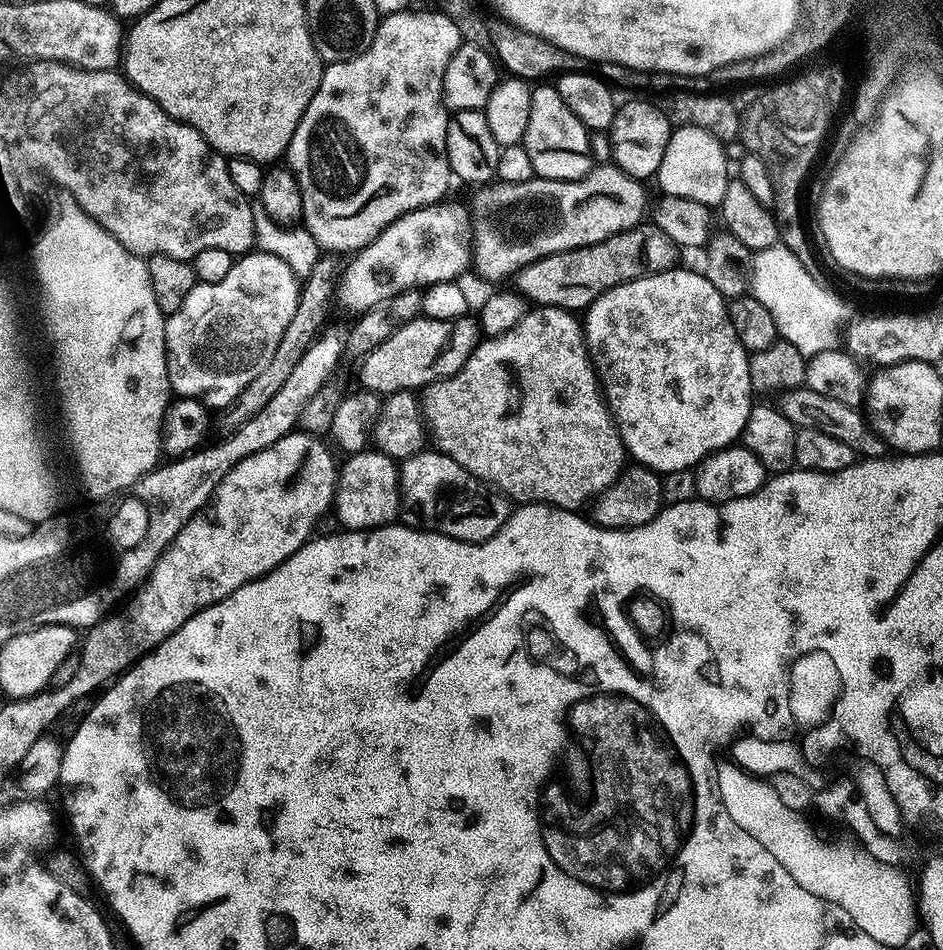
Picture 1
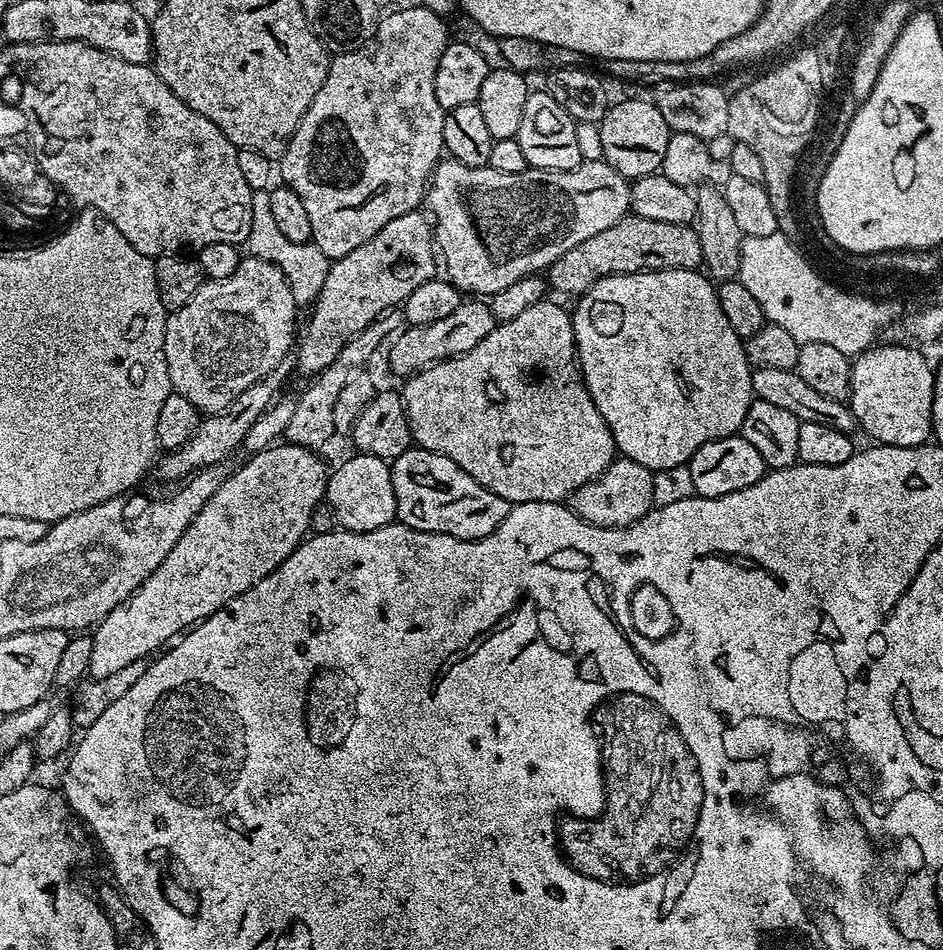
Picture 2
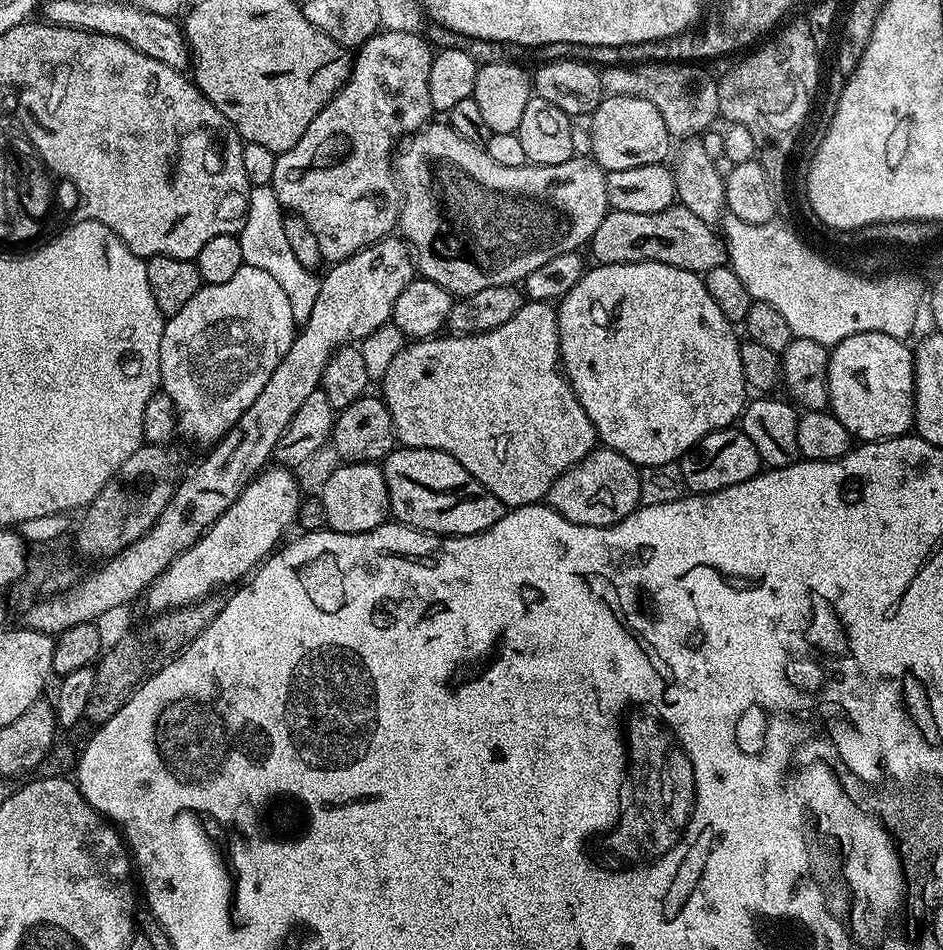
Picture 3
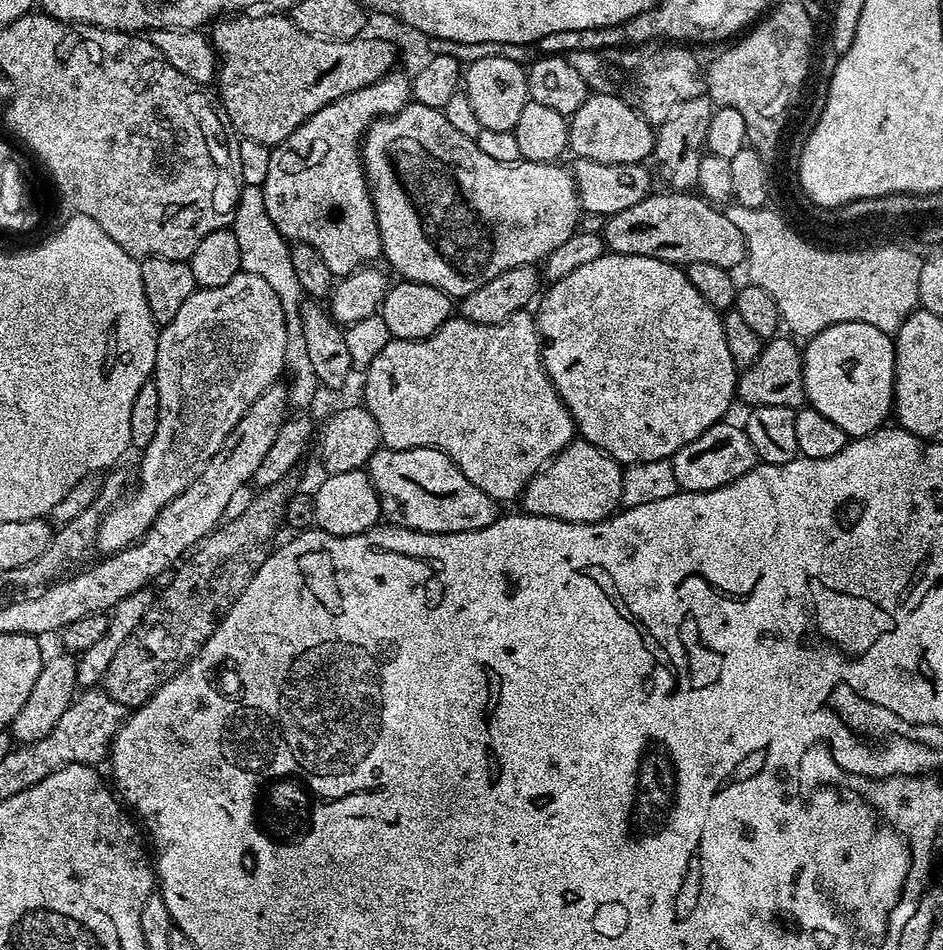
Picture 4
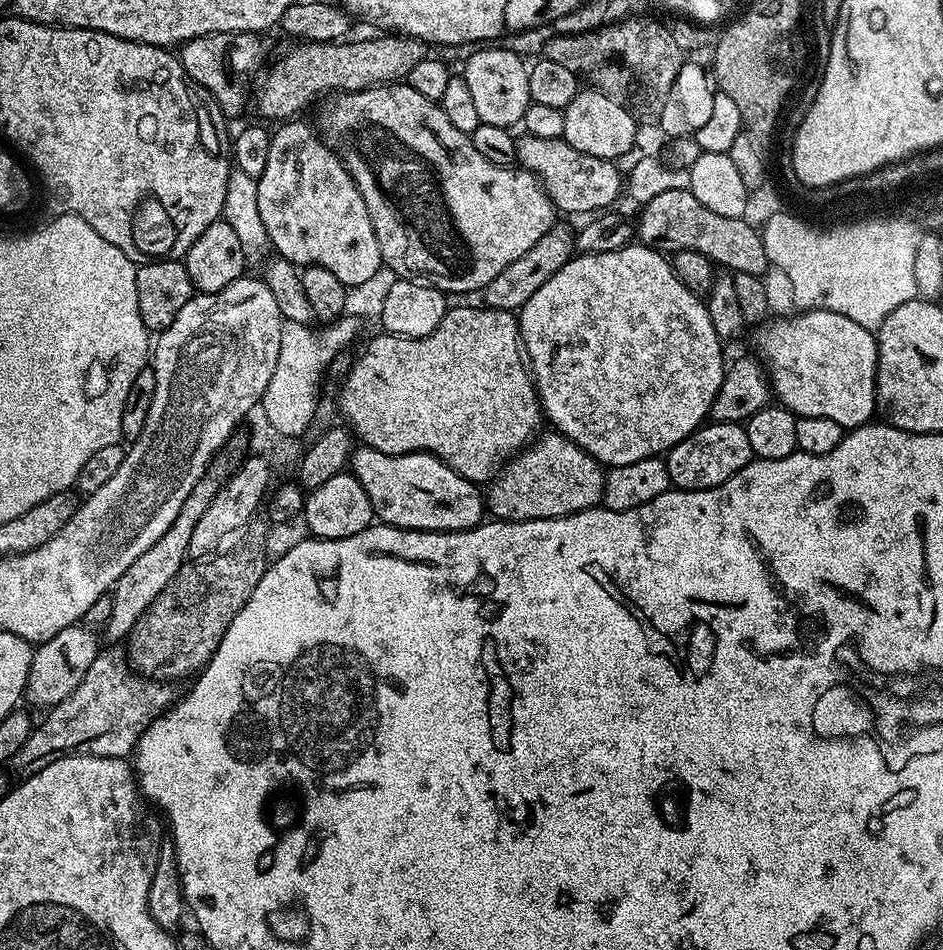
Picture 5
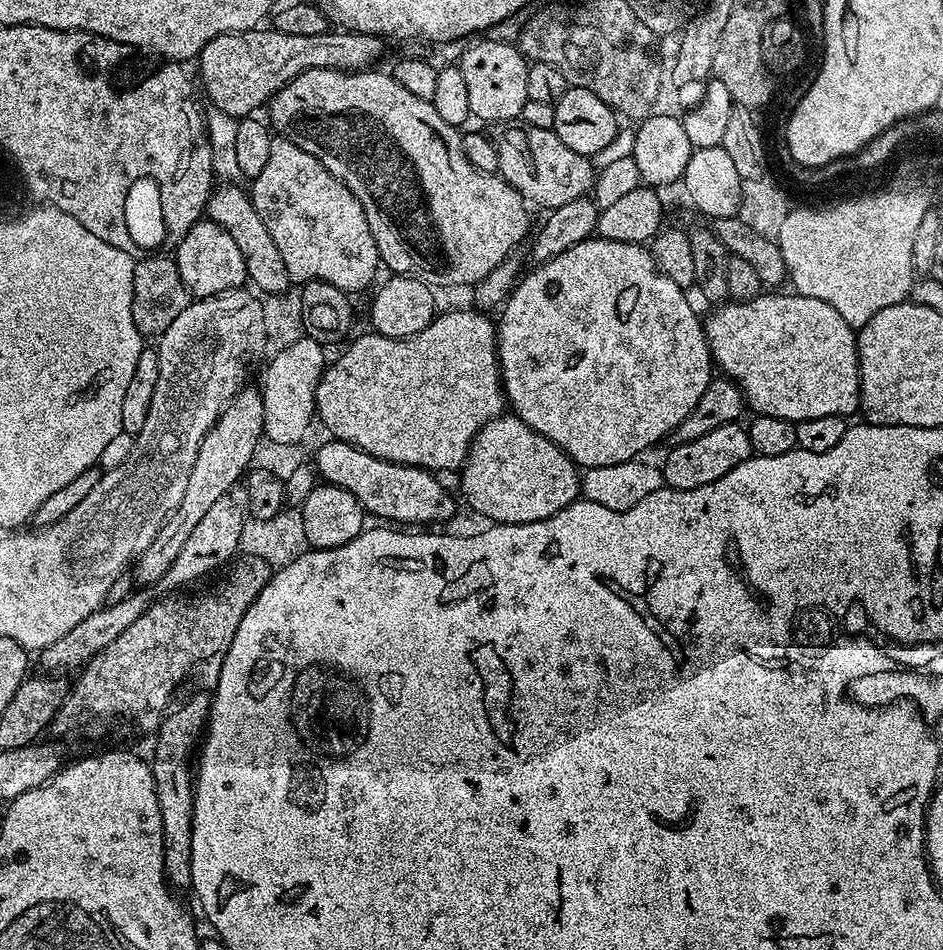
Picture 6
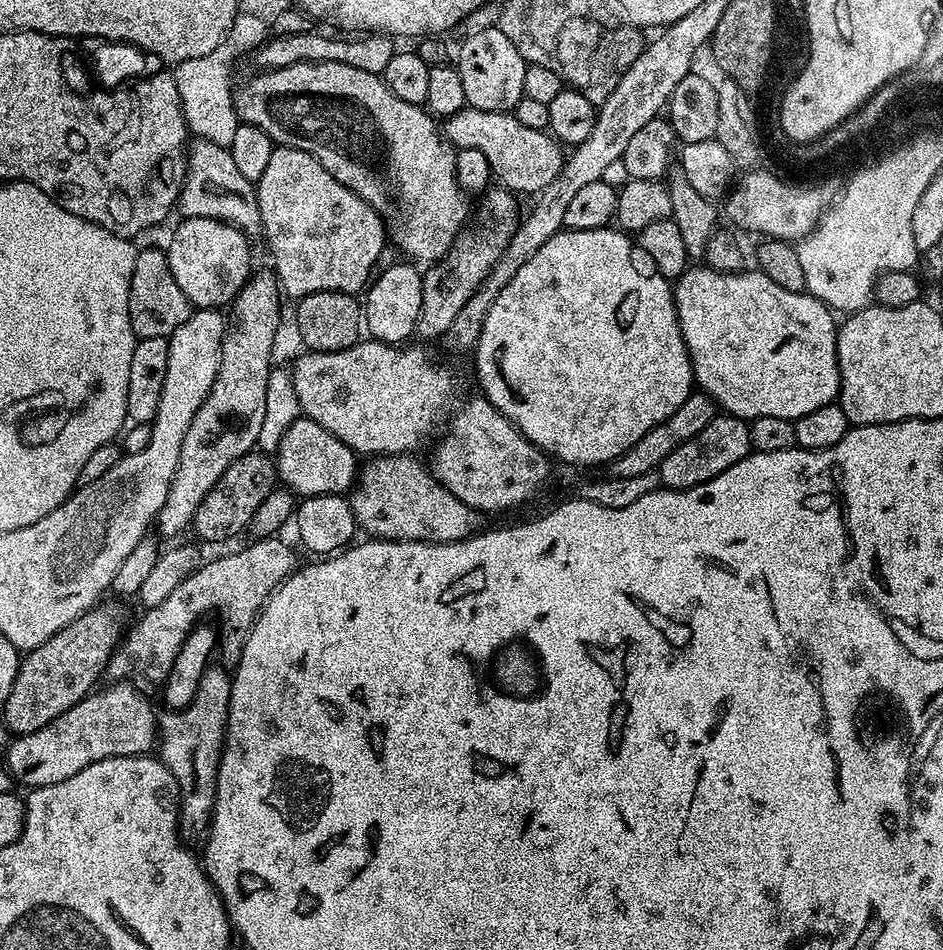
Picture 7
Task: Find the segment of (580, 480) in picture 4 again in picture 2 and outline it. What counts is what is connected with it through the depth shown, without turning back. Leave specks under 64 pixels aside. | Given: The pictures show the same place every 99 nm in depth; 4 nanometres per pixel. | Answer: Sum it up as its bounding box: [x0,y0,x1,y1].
[570,458,654,528]

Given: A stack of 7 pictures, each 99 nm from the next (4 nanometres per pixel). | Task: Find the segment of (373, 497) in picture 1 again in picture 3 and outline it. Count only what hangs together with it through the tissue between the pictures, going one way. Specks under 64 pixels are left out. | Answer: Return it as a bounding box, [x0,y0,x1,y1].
[318,463,389,534]

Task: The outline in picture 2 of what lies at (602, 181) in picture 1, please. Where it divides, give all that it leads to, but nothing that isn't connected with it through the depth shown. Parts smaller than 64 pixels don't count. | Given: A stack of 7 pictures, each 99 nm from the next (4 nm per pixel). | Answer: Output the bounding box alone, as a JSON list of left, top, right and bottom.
[426,159,632,298]

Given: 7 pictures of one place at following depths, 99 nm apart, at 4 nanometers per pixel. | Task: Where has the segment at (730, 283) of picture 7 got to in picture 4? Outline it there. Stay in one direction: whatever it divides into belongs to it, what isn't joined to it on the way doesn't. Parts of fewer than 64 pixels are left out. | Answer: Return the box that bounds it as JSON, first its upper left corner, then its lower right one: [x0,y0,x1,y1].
[803,322,896,438]

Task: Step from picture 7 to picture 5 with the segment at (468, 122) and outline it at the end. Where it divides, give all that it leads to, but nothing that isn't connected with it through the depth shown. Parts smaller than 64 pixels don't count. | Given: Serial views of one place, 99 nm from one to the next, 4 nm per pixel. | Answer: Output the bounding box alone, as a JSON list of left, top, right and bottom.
[516,134,626,213]

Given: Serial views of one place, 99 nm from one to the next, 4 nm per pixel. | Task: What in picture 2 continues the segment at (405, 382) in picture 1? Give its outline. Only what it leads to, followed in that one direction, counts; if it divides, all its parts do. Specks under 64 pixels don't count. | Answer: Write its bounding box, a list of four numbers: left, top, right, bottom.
[388,298,497,378]

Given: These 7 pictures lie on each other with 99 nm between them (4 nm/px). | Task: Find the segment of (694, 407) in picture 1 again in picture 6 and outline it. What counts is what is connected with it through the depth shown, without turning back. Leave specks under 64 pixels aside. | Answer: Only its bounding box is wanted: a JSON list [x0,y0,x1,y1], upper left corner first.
[496,238,714,469]

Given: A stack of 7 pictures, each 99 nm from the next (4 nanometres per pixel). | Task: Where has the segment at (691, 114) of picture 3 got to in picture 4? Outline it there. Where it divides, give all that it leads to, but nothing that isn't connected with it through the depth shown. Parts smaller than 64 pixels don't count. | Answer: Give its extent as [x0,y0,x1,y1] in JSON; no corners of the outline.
[566,42,705,126]

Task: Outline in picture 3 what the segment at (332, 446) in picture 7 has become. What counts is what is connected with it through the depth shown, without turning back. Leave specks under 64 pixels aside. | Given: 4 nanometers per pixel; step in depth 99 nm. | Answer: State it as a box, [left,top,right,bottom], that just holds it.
[382,446,504,536]

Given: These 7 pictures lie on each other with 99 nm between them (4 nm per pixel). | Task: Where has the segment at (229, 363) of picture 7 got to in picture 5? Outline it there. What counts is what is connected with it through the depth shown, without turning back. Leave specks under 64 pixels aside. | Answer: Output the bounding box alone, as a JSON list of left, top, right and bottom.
[102,434,249,641]

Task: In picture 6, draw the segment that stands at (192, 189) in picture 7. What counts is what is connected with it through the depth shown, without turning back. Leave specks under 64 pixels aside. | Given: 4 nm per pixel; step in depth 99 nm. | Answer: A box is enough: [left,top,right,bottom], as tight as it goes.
[207,182,290,294]

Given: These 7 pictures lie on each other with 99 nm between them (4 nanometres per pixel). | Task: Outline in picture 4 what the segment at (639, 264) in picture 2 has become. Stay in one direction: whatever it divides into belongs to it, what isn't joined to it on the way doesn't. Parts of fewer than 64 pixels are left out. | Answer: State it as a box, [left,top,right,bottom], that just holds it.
[602,191,748,270]

